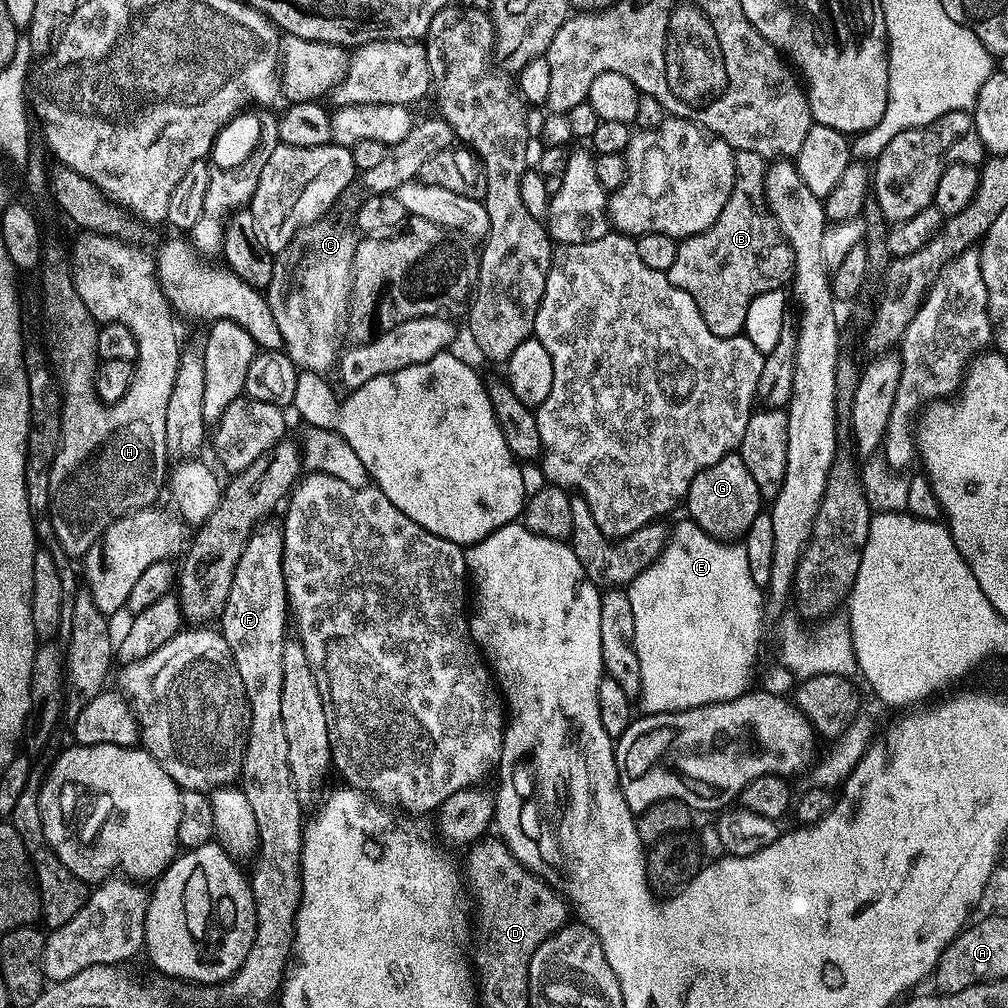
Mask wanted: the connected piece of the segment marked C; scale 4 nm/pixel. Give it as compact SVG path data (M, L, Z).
M321 218L299 228L290 242L274 256L274 274L266 289L270 310L282 334L283 351L295 362L300 372L328 374L337 367L342 343L340 335L348 328L348 310L352 307L352 263L358 243L356 225L351 219Z

